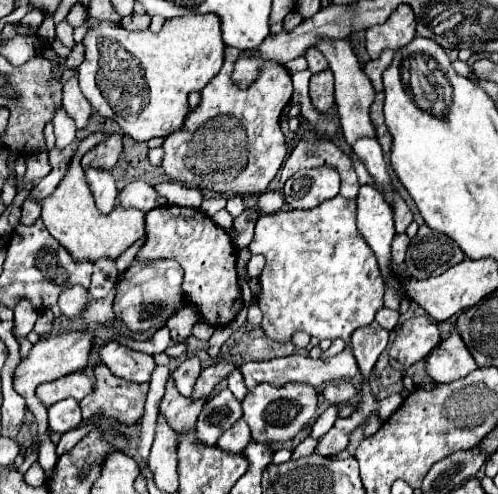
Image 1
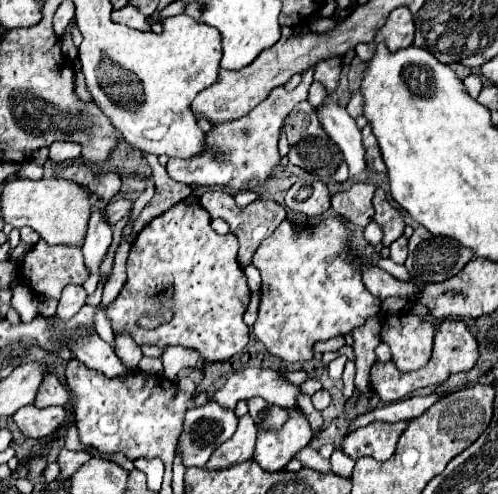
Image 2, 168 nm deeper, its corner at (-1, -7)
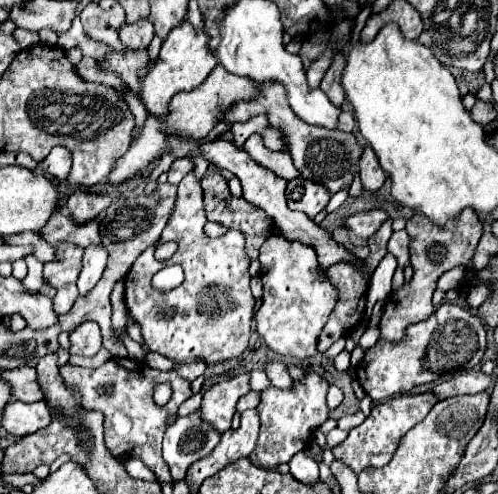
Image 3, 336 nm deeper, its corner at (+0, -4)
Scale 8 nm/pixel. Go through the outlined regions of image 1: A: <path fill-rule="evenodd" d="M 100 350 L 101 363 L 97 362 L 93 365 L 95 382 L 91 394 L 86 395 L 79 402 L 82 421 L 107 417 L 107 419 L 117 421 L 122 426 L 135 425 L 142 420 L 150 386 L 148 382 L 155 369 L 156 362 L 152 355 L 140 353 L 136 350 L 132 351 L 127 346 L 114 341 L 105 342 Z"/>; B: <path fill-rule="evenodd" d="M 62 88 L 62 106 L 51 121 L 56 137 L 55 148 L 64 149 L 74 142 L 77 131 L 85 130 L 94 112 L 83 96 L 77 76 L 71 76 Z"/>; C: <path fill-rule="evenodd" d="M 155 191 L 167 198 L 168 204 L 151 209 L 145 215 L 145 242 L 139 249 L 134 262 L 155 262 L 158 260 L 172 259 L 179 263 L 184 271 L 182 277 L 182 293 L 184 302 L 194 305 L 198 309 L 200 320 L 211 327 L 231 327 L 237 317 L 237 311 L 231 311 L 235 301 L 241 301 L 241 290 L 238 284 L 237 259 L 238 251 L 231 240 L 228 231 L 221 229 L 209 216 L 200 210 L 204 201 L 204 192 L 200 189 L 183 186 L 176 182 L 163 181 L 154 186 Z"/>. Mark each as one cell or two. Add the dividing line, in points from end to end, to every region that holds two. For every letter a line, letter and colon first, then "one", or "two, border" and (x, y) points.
A: two, border (101, 361), (112, 374), (120, 378), (133, 382), (147, 382)
B: two, border (62, 104), (66, 114), (73, 121), (77, 130)
C: two, border (167, 204), (177, 204), (179, 206), (199, 209)

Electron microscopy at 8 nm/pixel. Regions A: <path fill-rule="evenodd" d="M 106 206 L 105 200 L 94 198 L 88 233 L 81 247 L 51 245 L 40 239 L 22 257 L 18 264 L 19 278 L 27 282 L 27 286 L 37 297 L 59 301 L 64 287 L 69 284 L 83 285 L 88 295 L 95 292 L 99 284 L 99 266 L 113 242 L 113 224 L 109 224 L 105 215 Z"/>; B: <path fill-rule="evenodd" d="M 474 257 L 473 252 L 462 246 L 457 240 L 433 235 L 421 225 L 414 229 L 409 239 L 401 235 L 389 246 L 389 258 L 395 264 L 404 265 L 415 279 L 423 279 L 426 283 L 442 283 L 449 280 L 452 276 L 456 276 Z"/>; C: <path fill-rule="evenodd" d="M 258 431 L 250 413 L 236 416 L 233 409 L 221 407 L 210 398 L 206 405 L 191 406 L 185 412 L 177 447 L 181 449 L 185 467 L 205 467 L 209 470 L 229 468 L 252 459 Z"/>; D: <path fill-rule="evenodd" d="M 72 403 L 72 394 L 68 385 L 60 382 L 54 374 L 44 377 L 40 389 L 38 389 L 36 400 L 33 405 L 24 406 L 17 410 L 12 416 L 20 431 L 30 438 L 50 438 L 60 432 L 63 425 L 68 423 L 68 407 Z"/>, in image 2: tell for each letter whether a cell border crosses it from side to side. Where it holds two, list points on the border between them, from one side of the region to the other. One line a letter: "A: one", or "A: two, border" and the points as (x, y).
A: two, border (81, 247), (80, 251), (83, 256), (84, 265), (88, 269), (88, 276), (83, 285)
B: two, border (409, 239), (407, 252), (404, 264)
C: two, border (240, 417), (235, 431), (211, 452), (205, 467)
D: two, border (33, 405), (45, 407), (57, 404), (67, 408)

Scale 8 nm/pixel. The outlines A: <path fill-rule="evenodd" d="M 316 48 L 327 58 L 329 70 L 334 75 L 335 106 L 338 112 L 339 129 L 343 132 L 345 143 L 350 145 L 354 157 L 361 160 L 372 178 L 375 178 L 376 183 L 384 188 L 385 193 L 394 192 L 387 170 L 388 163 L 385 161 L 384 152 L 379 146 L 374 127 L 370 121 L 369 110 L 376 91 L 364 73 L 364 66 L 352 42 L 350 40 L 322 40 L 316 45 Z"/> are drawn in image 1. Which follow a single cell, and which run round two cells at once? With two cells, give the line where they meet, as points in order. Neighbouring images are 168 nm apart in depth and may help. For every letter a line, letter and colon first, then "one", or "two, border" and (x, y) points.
A: two, border (375, 138), (371, 136), (358, 137), (351, 145)

